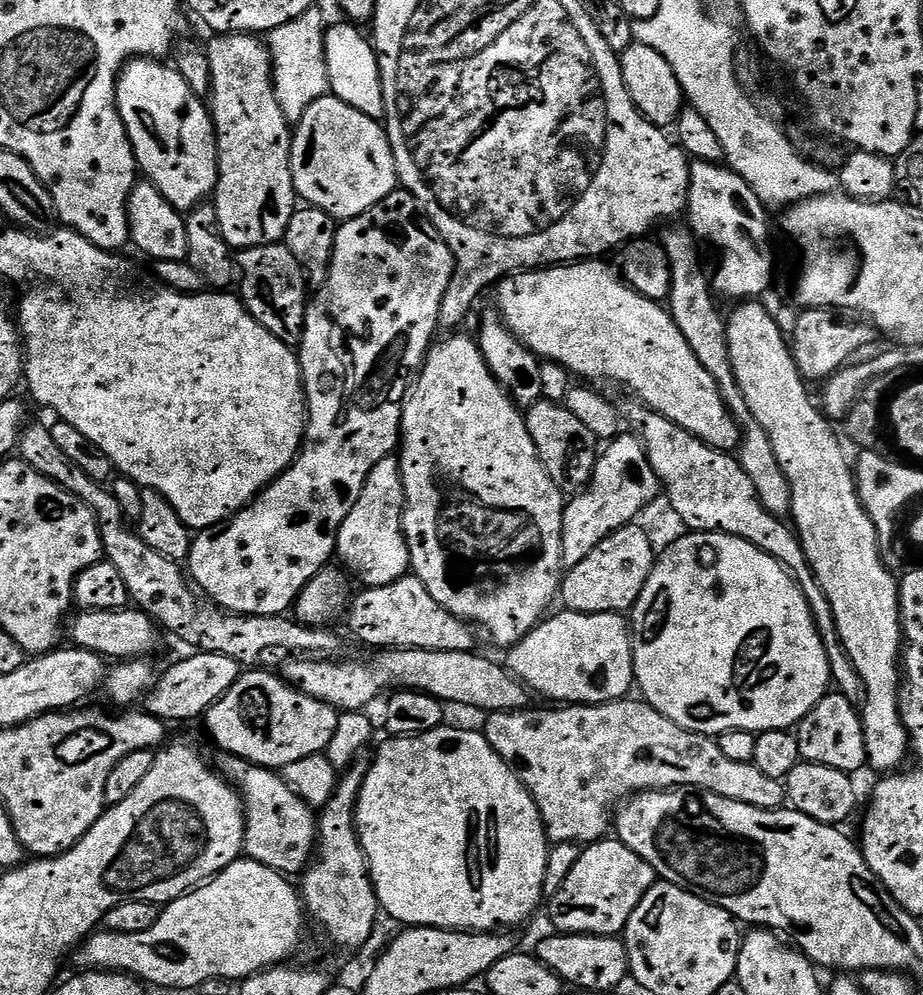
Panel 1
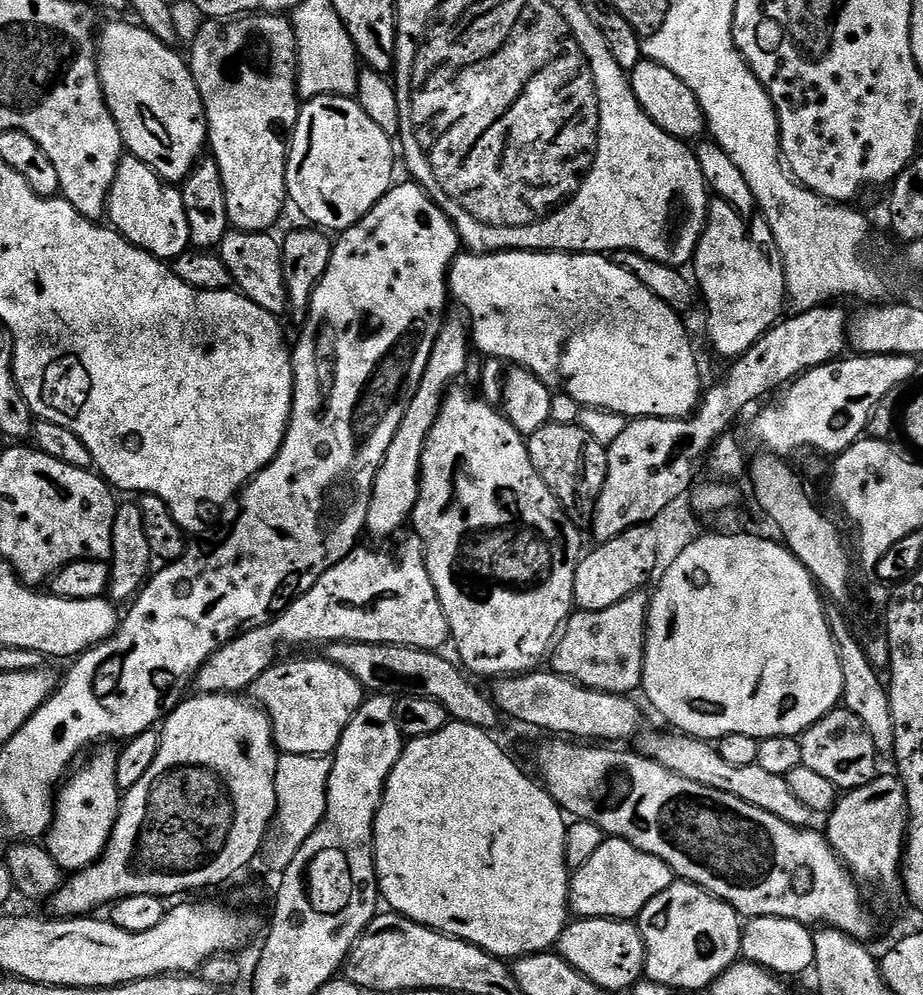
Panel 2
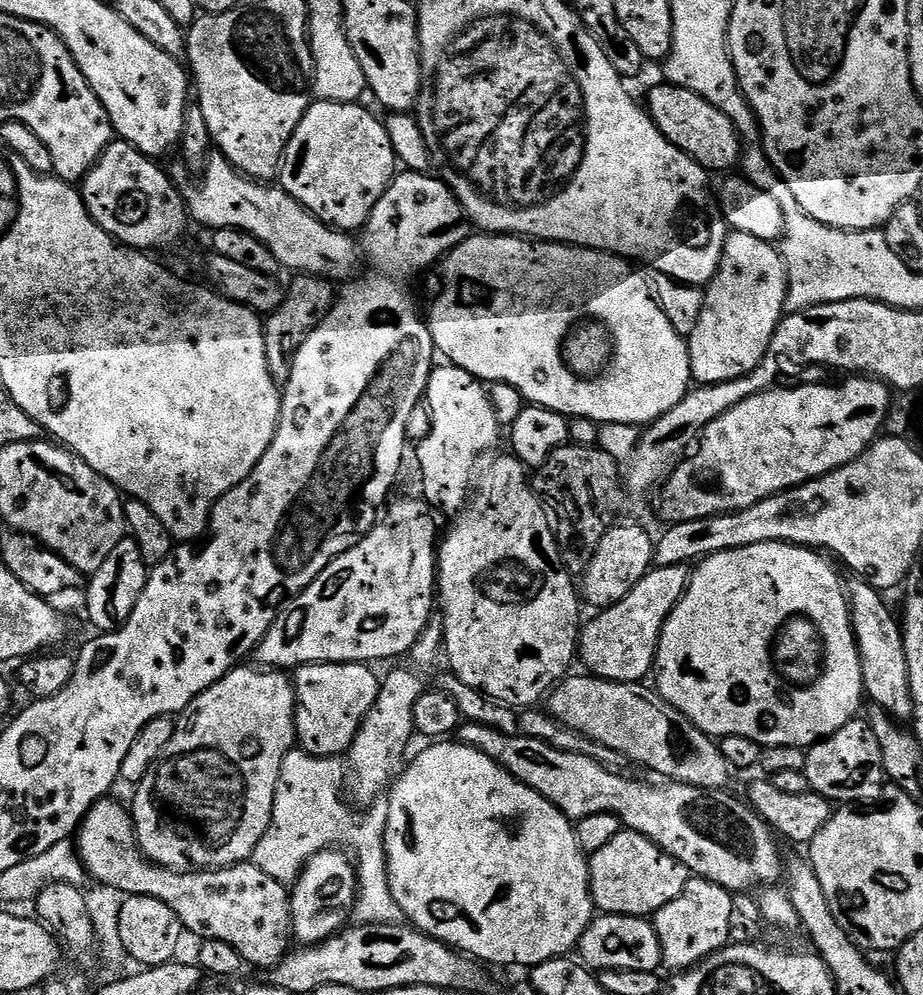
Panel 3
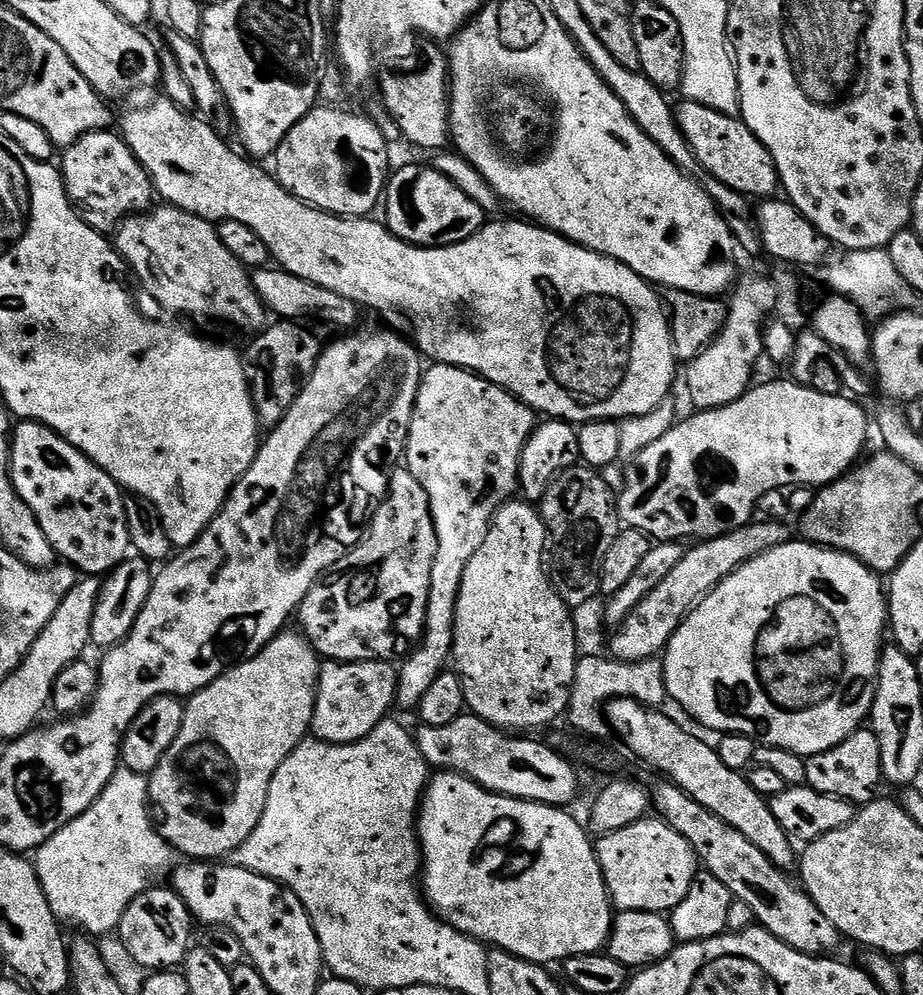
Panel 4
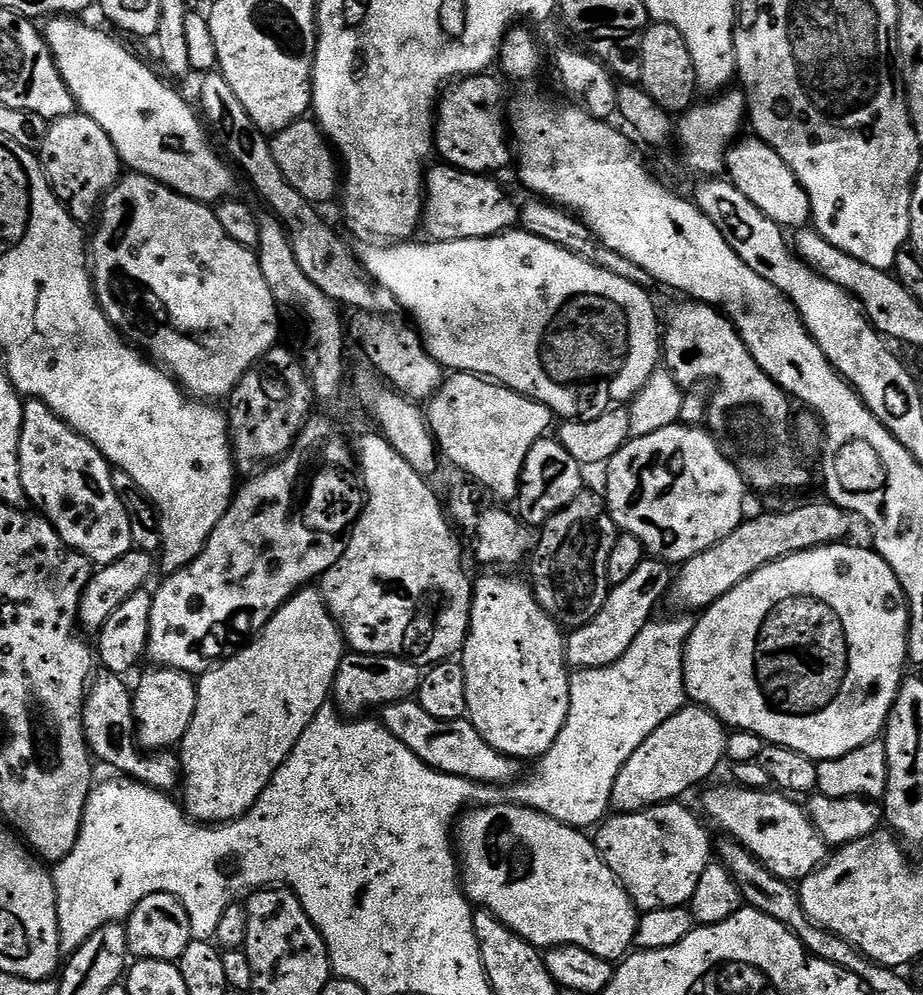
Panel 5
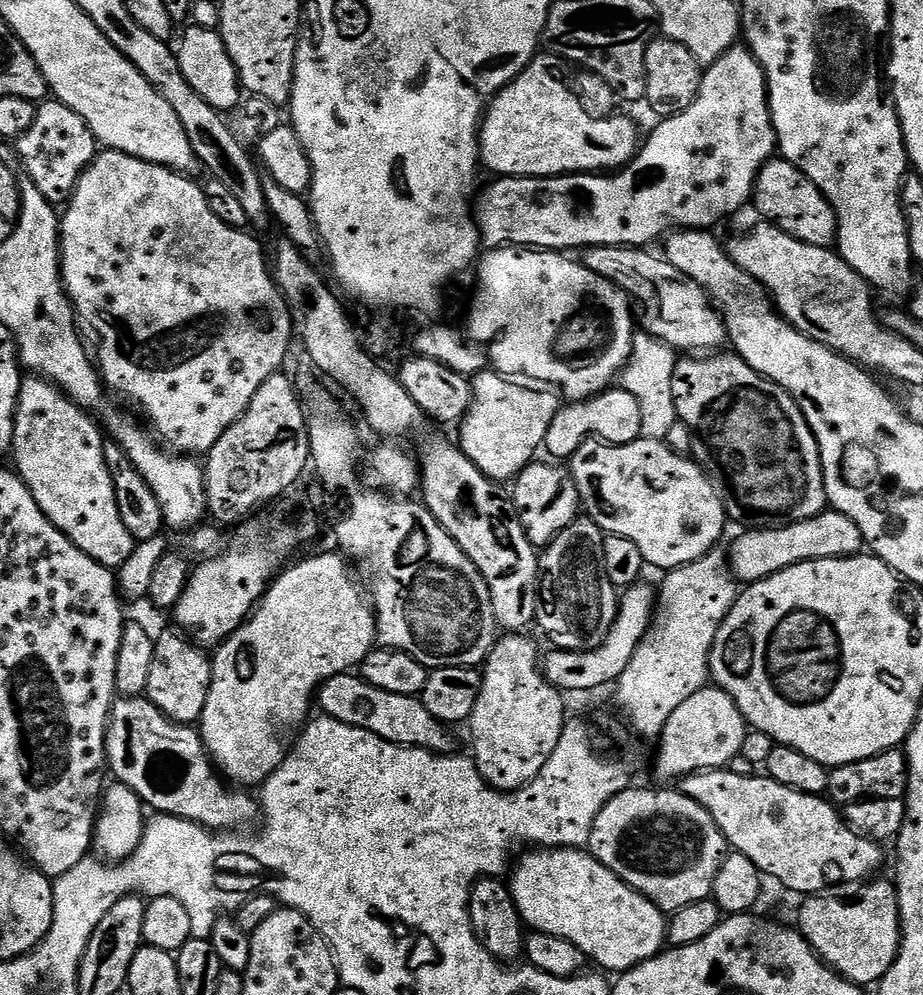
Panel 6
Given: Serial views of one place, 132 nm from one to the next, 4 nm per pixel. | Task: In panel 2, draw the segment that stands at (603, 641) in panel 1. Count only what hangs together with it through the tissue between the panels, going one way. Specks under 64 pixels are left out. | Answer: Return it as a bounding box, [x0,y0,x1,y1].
[550,590,649,694]

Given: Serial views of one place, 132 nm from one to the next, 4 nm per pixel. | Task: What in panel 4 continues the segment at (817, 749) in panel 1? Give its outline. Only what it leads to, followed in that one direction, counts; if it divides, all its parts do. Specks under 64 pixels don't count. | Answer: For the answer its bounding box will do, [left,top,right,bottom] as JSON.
[806,730,884,806]

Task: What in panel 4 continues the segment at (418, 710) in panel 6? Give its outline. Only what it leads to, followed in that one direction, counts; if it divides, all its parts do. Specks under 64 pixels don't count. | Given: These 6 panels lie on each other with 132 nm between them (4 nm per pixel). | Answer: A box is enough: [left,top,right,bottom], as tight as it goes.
[416,714,580,806]

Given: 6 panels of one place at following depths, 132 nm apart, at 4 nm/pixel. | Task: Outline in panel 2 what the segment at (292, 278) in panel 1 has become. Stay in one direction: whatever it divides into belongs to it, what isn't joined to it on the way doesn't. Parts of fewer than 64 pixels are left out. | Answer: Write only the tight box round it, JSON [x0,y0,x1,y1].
[218,230,290,318]

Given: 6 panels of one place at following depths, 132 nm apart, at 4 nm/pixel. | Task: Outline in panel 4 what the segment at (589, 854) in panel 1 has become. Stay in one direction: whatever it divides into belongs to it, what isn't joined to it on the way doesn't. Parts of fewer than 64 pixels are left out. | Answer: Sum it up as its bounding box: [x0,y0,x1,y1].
[594,818,698,914]

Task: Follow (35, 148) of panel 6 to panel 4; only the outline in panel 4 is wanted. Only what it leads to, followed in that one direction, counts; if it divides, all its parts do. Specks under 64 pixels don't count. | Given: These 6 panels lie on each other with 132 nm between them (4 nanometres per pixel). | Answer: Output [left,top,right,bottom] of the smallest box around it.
[62,130,154,233]

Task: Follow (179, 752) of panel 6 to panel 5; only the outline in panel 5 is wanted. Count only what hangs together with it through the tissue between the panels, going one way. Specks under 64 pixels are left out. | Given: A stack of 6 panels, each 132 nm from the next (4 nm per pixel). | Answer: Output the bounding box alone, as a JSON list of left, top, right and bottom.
[84,671,181,794]

